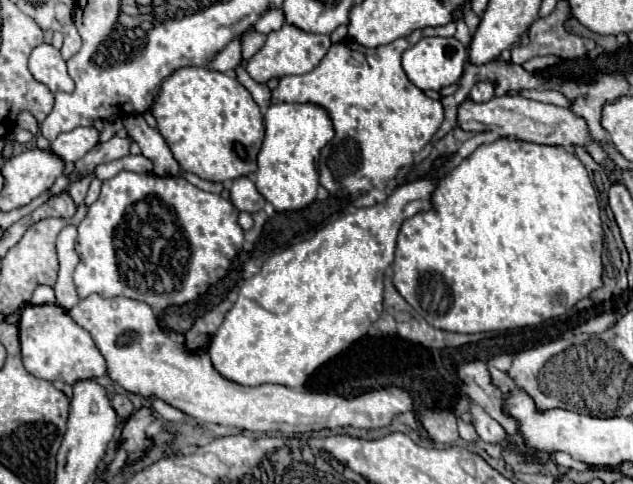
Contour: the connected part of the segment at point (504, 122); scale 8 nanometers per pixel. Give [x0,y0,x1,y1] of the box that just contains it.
[457,95,615,171]

